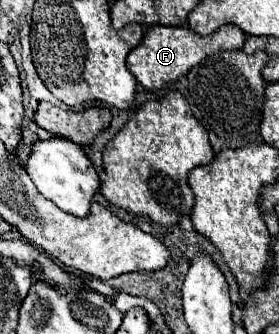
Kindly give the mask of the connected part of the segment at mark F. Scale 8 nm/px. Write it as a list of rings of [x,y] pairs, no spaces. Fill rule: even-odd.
[[[223,25],[217,33],[201,37],[189,27],[151,27],[145,31],[141,45],[137,45],[129,57],[127,67],[133,73],[133,77],[147,89],[147,91],[159,91],[167,85],[167,81],[177,81],[181,75],[187,75],[195,65],[199,65],[205,57],[219,51],[235,51],[241,49],[245,43],[245,33],[237,29],[235,25]]]

